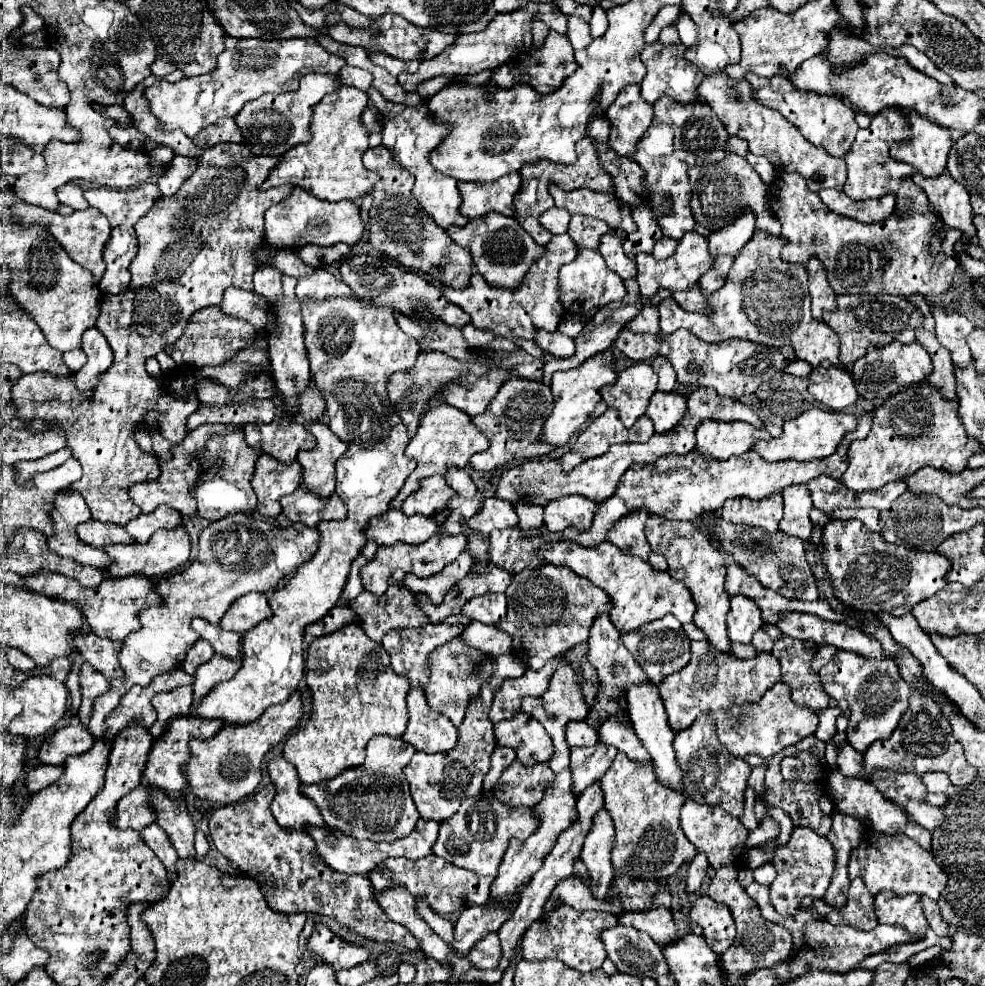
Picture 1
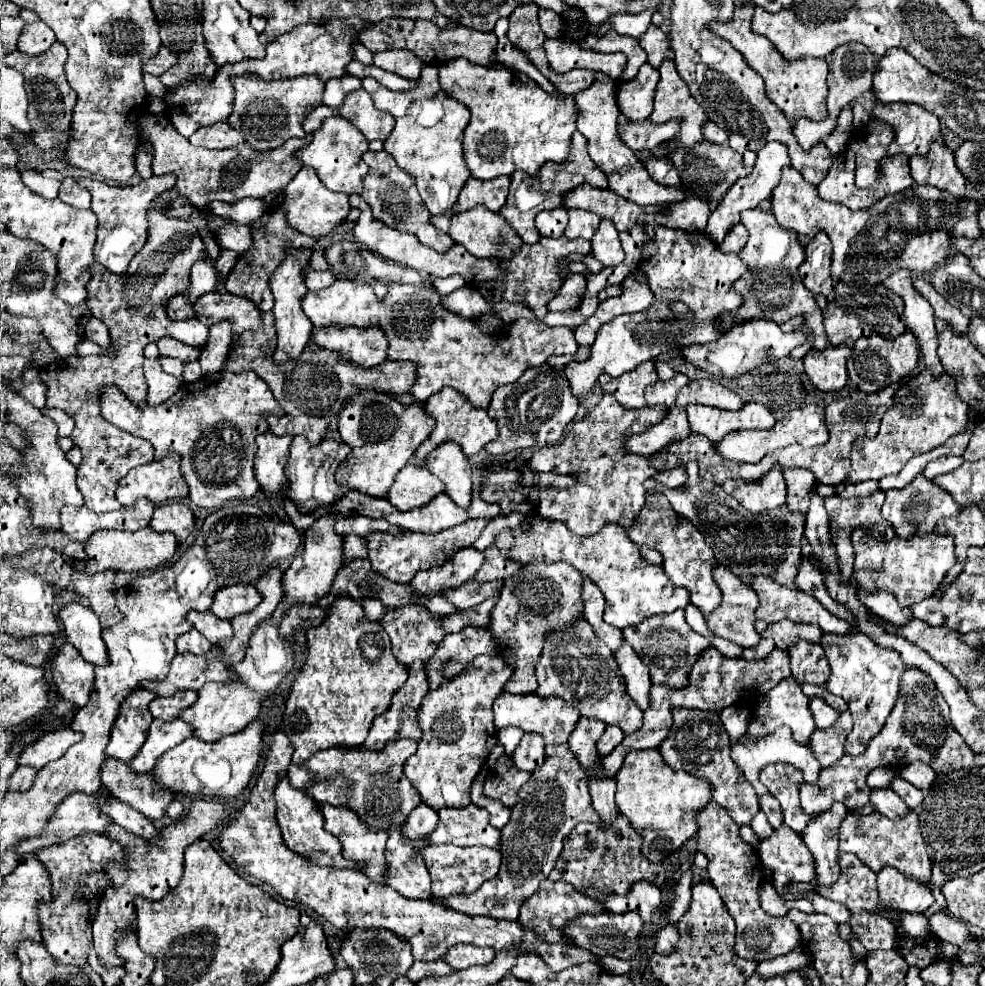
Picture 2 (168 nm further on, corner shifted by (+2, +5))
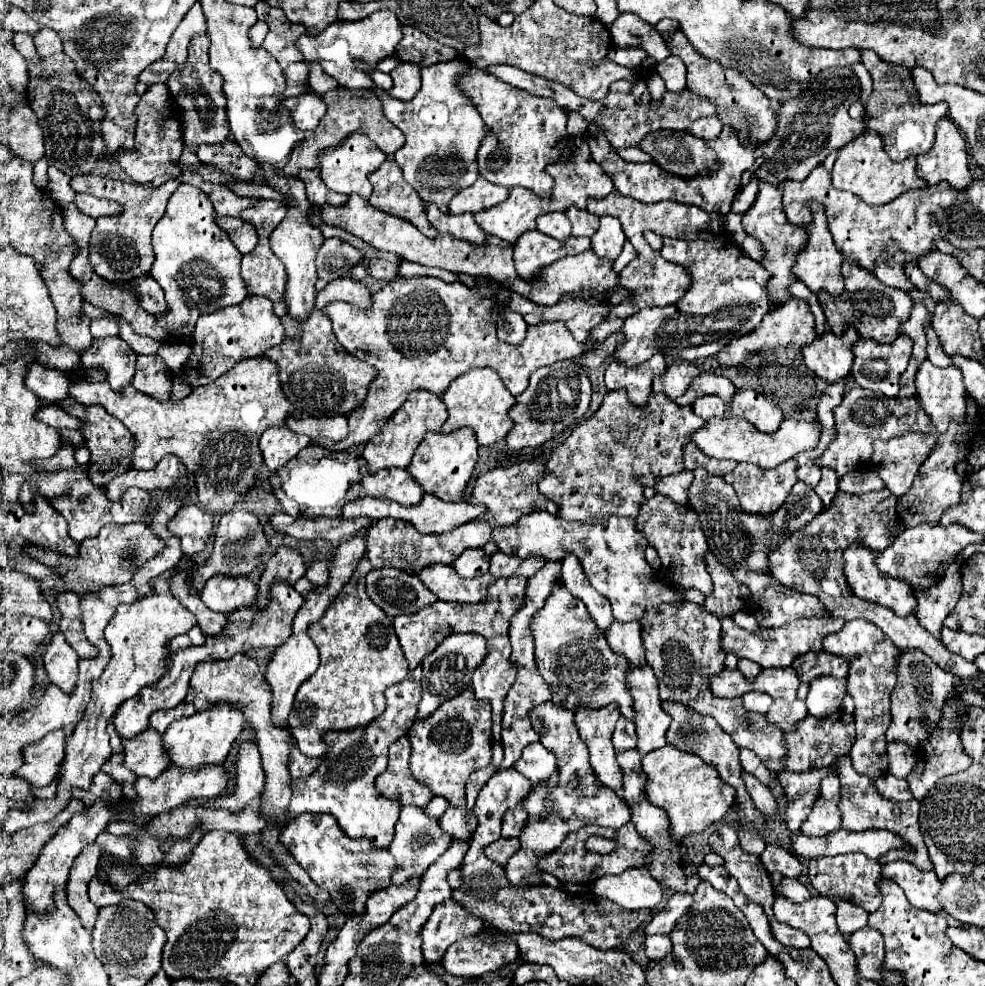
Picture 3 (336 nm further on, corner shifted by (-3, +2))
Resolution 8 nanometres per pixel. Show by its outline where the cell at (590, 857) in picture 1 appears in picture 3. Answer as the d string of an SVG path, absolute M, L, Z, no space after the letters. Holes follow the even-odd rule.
M603 707L601 711L575 711L575 723L581 741L589 749L589 763L601 785L617 791L623 785L621 767L617 765L611 733L619 719L617 707Z

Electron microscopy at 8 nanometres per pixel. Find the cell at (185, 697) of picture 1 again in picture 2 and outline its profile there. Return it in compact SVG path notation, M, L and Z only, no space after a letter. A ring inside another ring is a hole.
M178 692L176 696L156 698L150 704L150 714L158 720L176 720L180 710L192 706L196 702L196 692Z

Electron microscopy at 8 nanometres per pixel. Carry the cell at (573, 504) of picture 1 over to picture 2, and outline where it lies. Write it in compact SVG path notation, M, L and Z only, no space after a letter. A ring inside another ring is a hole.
M604 394L598 406L576 422L564 440L554 446L544 446L534 452L530 468L534 472L556 472L576 476L576 484L570 488L543 487L540 490L538 514L546 520L564 522L574 534L590 536L602 530L604 524L616 522L624 528L630 528L636 514L644 506L646 490L644 480L654 474L650 458L630 454L622 444L632 436L646 432L652 424L666 418L668 408L650 408L640 410L622 408L614 396Z

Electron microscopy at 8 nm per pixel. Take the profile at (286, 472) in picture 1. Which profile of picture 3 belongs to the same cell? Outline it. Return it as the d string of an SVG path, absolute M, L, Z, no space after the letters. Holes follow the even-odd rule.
M271 427L261 435L259 447L269 471L277 473L277 469L293 459L305 445L309 445L309 441L307 435L293 433L287 427Z

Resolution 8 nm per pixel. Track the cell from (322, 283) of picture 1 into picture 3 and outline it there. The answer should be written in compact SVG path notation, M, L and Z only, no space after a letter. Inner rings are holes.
M411 277L391 279L381 291L371 295L371 307L361 309L351 303L329 303L323 313L333 323L333 333L339 343L361 361L369 363L379 371L371 393L365 403L351 413L349 435L339 443L327 443L315 439L315 443L331 449L345 451L351 445L361 445L371 439L383 425L383 419L391 417L413 391L429 391L443 395L453 379L469 369L489 367L499 373L505 387L519 395L527 389L529 375L555 361L581 357L581 343L575 343L573 335L563 323L541 323L531 327L531 345L507 345L495 335L495 323L500 306L493 299L477 295L461 283L441 283L435 277ZM451 295L473 295L457 301L457 317L453 305L451 317Z

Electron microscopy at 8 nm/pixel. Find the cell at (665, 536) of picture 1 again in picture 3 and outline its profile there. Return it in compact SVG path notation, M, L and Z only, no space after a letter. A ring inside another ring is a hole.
M657 493L655 497L647 499L641 507L637 517L637 531L649 541L649 545L661 557L661 571L665 573L667 581L677 589L697 589L703 595L711 595L713 583L705 567L705 555L709 551L707 539L703 535L701 523L697 513L687 505L677 505L669 497Z

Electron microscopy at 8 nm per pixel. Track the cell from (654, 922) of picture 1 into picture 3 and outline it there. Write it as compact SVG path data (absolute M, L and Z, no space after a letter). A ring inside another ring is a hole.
M625 871L619 877L605 875L603 879L595 881L593 893L621 905L625 911L653 911L663 899L661 885L651 877L649 871Z

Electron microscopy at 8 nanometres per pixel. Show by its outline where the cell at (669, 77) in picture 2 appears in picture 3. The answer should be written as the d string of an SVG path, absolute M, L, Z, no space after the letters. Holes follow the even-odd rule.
M671 55L665 61L655 65L655 71L665 79L667 91L681 93L685 89L685 65L679 57Z

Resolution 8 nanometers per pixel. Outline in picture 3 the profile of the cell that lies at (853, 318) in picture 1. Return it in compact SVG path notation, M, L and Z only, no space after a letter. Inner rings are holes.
M843 261L843 279L845 279L843 293L837 299L829 297L827 301L821 303L829 329L835 335L843 335L845 327L855 327L861 337L871 337L877 339L879 343L893 343L899 335L901 325L911 317L913 309L911 297L899 289L883 287L883 283L879 283L879 279L875 279L873 273L851 265L849 261Z

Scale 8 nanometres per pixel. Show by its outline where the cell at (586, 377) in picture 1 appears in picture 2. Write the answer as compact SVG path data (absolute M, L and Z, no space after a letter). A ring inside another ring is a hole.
M658 226L654 240L642 248L640 268L648 276L656 302L640 314L618 316L602 326L592 346L592 356L566 366L564 372L570 380L570 388L578 398L592 390L602 372L618 378L646 360L656 360L660 354L678 354L680 348L690 344L714 342L726 332L720 326L720 314L734 312L742 306L742 296L738 296L732 286L746 272L746 264L742 264L738 254L720 252L718 244L700 230L688 232ZM674 302L684 302L688 306L686 316L670 316L670 304Z

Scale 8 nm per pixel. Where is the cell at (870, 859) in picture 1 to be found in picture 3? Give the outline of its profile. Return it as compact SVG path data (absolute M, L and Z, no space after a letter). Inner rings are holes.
M849 757L837 759L837 771L839 771L839 777L841 777L841 801L839 801L839 809L843 813L843 829L849 829L849 831L887 829L887 831L899 835L905 841L905 847L903 849L891 849L889 853L881 855L877 859L881 865L885 865L889 861L903 859L903 861L913 863L921 871L931 871L933 863L929 859L923 835L919 831L919 803L915 799L913 801L905 801L905 803L895 803L895 801L883 799L877 793L877 789L875 789L871 779L867 779L865 775L859 775L857 771L853 771Z

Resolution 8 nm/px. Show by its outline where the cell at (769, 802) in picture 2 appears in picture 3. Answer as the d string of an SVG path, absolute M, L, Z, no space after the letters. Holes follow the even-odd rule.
M743 771L743 781L745 781L745 787L747 787L747 793L751 795L755 807L761 813L765 813L765 815L777 813L777 809L779 809L777 807L777 799L775 799L775 795L771 793L769 787L765 787L763 783L759 783L753 775L747 775L745 771Z

